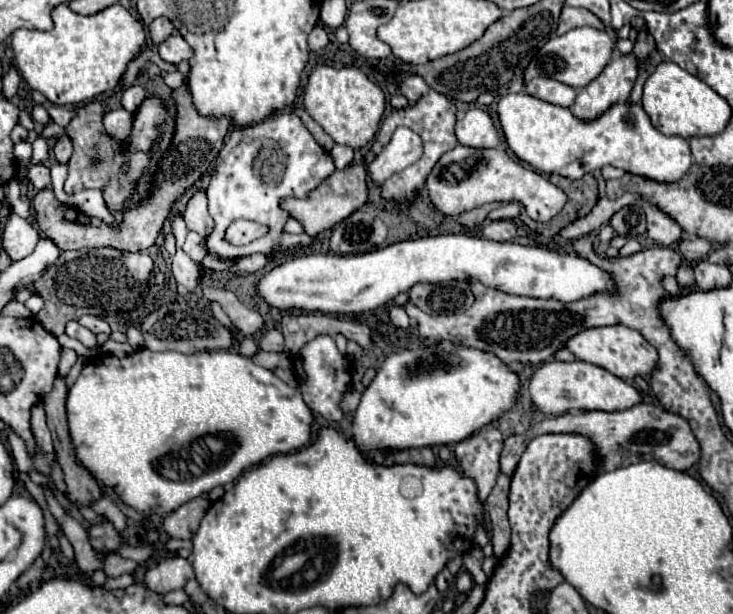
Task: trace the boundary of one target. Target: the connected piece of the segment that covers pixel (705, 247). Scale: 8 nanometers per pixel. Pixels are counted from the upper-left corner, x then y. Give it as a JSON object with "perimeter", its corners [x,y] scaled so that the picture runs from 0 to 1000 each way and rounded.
{"perimeter":[[[936,388],[936,391],[928,391],[925,394],[925,410],[939,423],[939,427],[950,427],[952,420],[963,420],[966,407],[971,404],[971,397],[960,388]]]}

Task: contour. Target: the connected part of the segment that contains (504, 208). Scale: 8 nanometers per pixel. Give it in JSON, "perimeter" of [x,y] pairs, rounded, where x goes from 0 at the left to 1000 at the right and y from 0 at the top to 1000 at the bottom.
{"perimeter":[[[701,329],[685,332],[682,339],[677,339],[677,342],[671,342],[671,345],[666,349],[666,358],[682,358],[682,355],[698,358],[698,355],[707,352],[707,345],[709,345],[709,336],[707,336],[707,332],[701,332]]]}

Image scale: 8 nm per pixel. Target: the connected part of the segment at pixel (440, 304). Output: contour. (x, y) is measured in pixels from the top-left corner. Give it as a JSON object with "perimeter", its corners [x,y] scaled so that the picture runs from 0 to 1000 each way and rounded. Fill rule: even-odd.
{"perimeter":[[[636,459],[568,463],[559,472],[559,492],[587,515],[633,508],[647,495],[647,479]]]}

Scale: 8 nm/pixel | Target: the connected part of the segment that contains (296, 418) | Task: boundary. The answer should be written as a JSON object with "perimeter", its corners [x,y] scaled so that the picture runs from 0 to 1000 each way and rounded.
{"perimeter":[[[194,567],[194,570],[188,570],[177,580],[169,580],[169,583],[158,583],[158,580],[126,583],[126,590],[120,590],[112,599],[109,612],[104,616],[101,629],[93,638],[90,681],[93,681],[93,704],[95,704],[95,713],[98,713],[98,730],[101,730],[104,752],[115,765],[120,765],[139,795],[153,798],[172,824],[177,824],[177,827],[183,827],[183,831],[188,831],[191,837],[199,837],[199,840],[232,837],[235,831],[240,831],[243,824],[248,824],[259,811],[281,805],[292,792],[319,785],[330,772],[330,765],[336,765],[347,756],[355,756],[366,743],[393,739],[393,736],[401,736],[401,733],[417,726],[420,717],[423,717],[423,691],[426,691],[426,671],[415,658],[412,642],[407,635],[387,625],[368,603],[363,603],[357,596],[349,596],[341,583],[315,570],[276,572],[254,578],[246,577],[246,573],[205,573],[205,570]]]}

